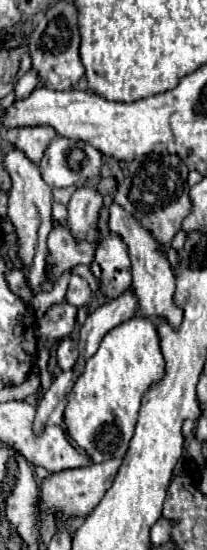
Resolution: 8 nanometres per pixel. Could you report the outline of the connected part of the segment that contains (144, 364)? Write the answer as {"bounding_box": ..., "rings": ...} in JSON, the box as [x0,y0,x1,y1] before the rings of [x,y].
{"bounding_box":[65,316,163,462],"rings":[[[133,316],[103,336],[99,350],[85,362],[81,376],[75,380],[65,408],[69,436],[81,450],[93,456],[93,462],[125,454],[137,424],[141,398],[153,380],[161,380],[163,368],[159,334],[151,318]]]}

